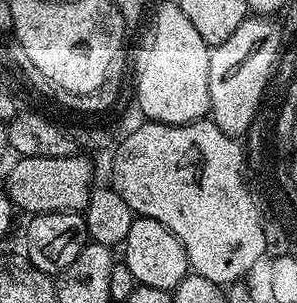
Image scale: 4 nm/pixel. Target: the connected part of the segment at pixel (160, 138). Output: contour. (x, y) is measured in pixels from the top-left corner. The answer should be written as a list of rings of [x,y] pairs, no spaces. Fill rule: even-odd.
[[[204,119],[191,121],[188,125],[163,125],[160,121],[145,120],[141,127],[119,141],[113,155],[110,184],[136,215],[165,223],[165,227],[181,239],[188,266],[197,275],[205,275],[205,279],[213,279],[213,283],[231,287],[242,282],[253,263],[267,253],[262,221],[255,221],[255,209],[251,209],[251,201],[247,201],[251,189],[245,175],[243,179],[244,146],[221,131],[214,121]]]

